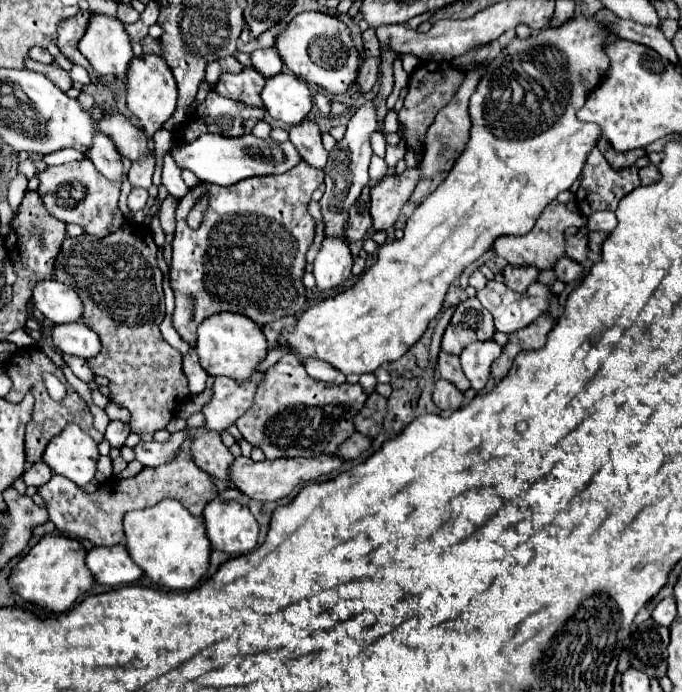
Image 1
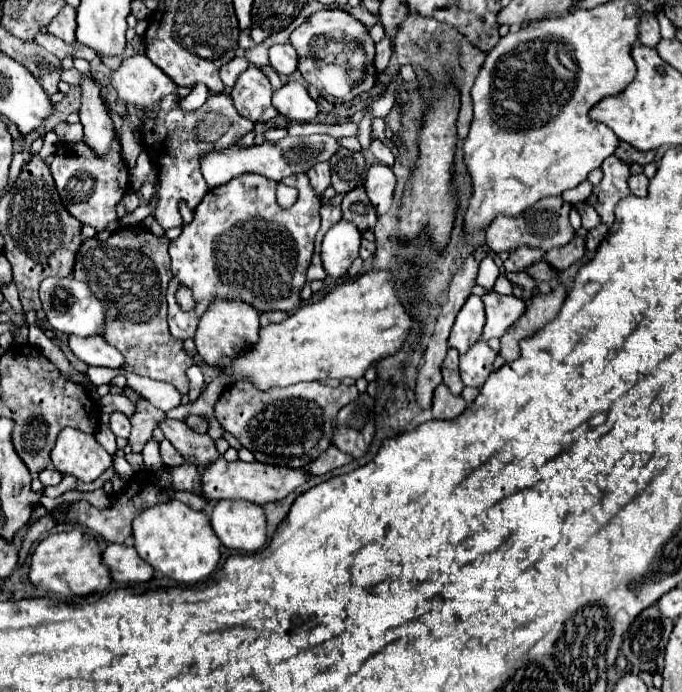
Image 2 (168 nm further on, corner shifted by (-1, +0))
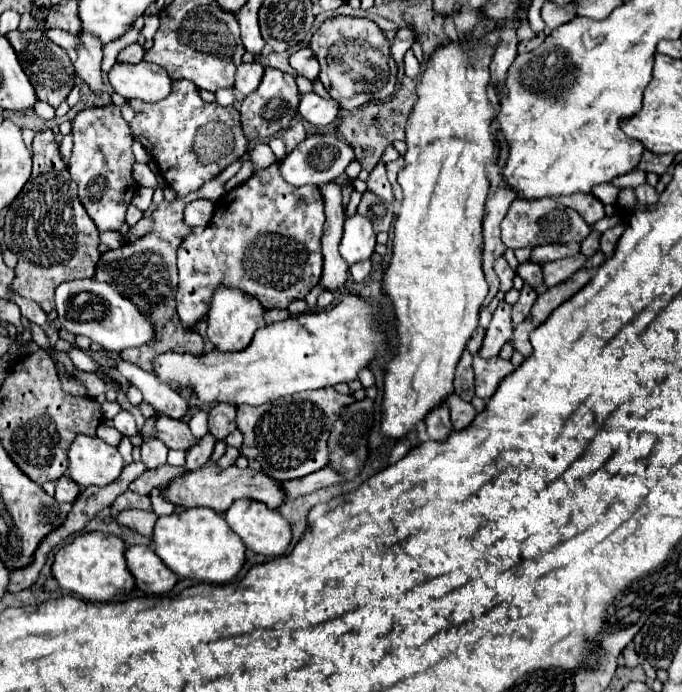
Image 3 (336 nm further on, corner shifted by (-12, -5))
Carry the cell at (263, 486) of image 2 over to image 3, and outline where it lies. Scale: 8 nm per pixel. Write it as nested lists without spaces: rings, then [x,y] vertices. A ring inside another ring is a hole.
[[[236,464],[230,468],[218,468],[218,466],[204,466],[200,470],[192,470],[186,472],[182,478],[172,480],[170,486],[166,488],[166,498],[174,504],[182,504],[186,508],[194,508],[194,506],[206,506],[212,508],[216,512],[226,512],[234,500],[240,498],[250,498],[250,500],[258,500],[264,502],[268,508],[278,508],[284,498],[286,498],[286,490],[282,488],[282,482],[270,478],[264,472],[254,472],[252,468],[238,468]]]

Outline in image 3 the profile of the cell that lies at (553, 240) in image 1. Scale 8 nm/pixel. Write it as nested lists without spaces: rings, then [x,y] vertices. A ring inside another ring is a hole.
[[[516,198],[500,224],[502,242],[506,248],[534,248],[542,244],[568,244],[582,242],[590,234],[590,226],[576,214],[576,210],[556,202],[554,198],[538,198],[538,200],[522,200]]]

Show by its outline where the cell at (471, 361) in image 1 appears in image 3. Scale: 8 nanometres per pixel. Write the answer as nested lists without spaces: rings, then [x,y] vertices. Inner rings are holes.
[[[474,356],[472,368],[474,368],[474,374],[476,374],[474,376],[476,396],[482,398],[482,400],[488,400],[496,392],[500,380],[514,370],[510,360],[504,360],[500,356],[494,356],[494,358]]]

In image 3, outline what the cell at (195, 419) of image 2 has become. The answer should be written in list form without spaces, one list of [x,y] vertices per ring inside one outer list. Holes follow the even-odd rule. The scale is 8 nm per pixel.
[[[216,404],[210,410],[208,416],[208,432],[216,438],[216,440],[224,440],[230,432],[236,430],[236,406],[232,404]]]

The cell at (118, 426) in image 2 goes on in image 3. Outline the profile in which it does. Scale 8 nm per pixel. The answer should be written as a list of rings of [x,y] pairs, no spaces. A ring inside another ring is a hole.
[[[122,410],[122,412],[114,418],[114,426],[116,426],[116,430],[118,430],[120,434],[124,434],[124,436],[136,436],[136,434],[138,434],[136,420],[134,420],[134,416],[132,416],[130,412],[126,412],[126,410]]]

